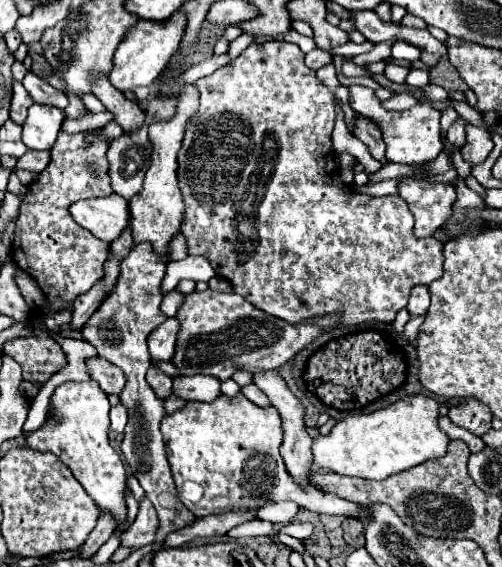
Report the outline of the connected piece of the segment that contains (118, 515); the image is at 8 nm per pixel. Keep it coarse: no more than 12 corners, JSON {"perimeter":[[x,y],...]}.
{"perimeter":[[96,381],[56,387],[24,439],[72,471],[116,533],[128,523],[126,469],[108,441]]}

